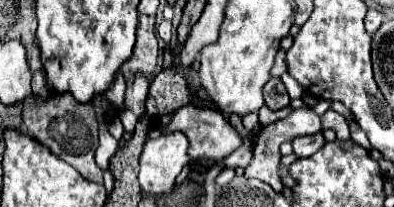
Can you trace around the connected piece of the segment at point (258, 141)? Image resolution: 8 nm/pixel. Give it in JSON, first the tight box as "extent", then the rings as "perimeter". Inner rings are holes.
{"extent":[245,107,321,191],"perimeter":[[[303,107],[303,109],[295,109],[289,117],[277,121],[277,123],[271,123],[267,127],[261,127],[261,131],[255,133],[253,137],[253,159],[251,163],[245,167],[245,177],[251,179],[261,179],[265,183],[269,183],[275,191],[283,191],[283,181],[281,181],[281,143],[285,141],[293,141],[297,137],[303,137],[303,135],[311,135],[311,133],[319,133],[321,131],[321,119],[309,109],[309,107]]]}

